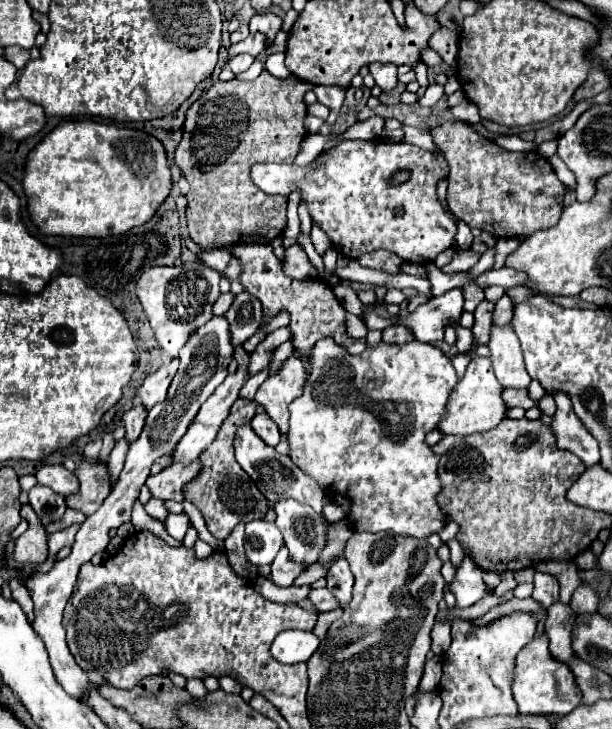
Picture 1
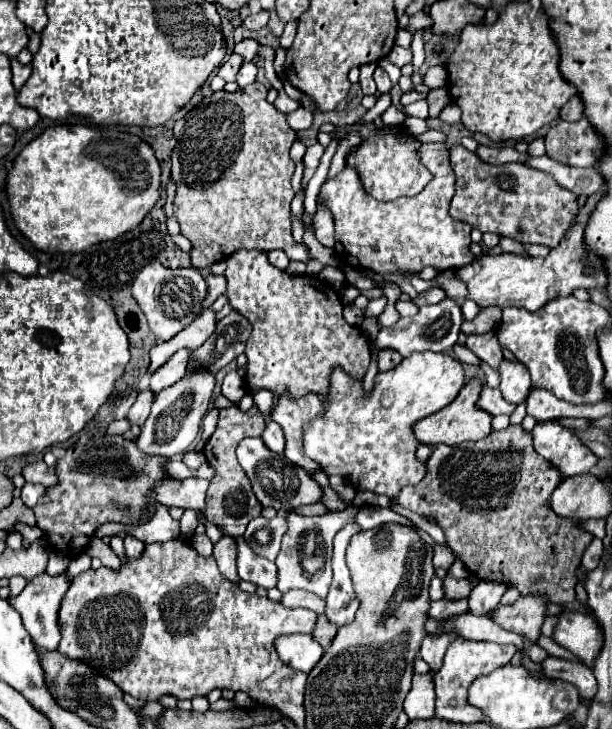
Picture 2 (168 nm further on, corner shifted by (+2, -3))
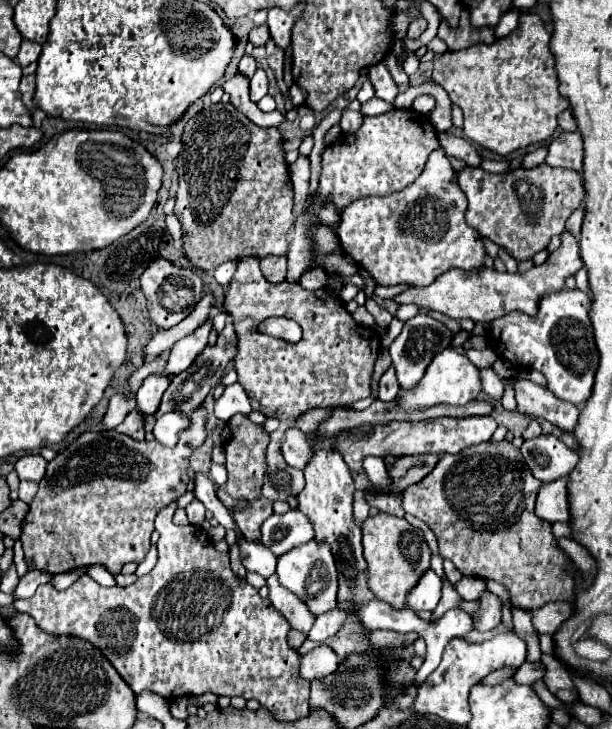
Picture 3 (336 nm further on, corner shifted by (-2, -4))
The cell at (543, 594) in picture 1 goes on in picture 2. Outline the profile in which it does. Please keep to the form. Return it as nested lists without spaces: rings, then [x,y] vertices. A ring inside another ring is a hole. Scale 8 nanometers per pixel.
[[[536,595],[520,597],[514,605],[498,605],[494,613],[494,621],[505,630],[516,631],[526,636],[531,643],[536,643],[540,635],[540,627],[546,619],[546,599],[536,599]]]

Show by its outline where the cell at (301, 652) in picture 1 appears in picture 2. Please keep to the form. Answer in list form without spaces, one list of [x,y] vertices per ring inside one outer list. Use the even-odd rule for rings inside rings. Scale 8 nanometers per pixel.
[[[280,635],[276,639],[276,653],[292,669],[310,673],[324,649],[310,635]]]

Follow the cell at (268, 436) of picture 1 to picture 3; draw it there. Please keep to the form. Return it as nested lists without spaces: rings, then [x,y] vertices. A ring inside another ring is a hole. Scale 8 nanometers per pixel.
[[[288,428],[286,438],[282,442],[284,460],[300,470],[304,470],[304,464],[308,464],[308,456],[312,456],[312,452],[308,452],[308,440],[304,440],[304,436],[306,434],[298,428]]]

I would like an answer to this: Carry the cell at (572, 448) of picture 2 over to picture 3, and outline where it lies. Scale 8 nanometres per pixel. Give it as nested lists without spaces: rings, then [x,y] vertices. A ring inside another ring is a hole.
[[[546,434],[524,440],[520,454],[524,458],[524,464],[540,482],[554,482],[558,478],[564,478],[578,464],[578,454],[574,450],[566,448],[560,438]]]

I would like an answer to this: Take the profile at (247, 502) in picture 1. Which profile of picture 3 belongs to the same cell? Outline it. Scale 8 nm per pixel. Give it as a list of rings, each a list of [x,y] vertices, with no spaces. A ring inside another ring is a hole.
[[[238,414],[228,422],[234,430],[232,438],[224,442],[226,448],[226,470],[228,470],[228,482],[218,488],[220,502],[232,512],[234,522],[238,524],[240,532],[248,540],[260,542],[260,524],[274,514],[272,500],[262,496],[262,484],[264,484],[264,452],[268,446],[268,434],[264,432],[264,426],[256,426],[246,416]]]

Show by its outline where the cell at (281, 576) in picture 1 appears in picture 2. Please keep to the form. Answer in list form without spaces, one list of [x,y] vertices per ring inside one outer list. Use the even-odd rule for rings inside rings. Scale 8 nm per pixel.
[[[242,537],[238,541],[238,575],[244,581],[252,581],[266,589],[276,585],[276,565],[264,557],[258,557],[250,547],[244,543]]]

